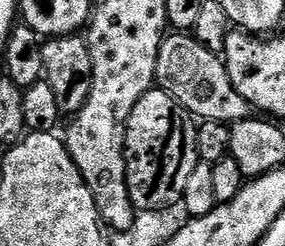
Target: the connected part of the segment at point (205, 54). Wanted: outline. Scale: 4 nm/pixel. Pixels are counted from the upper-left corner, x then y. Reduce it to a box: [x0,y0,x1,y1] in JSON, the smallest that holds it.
[156,33,251,125]

